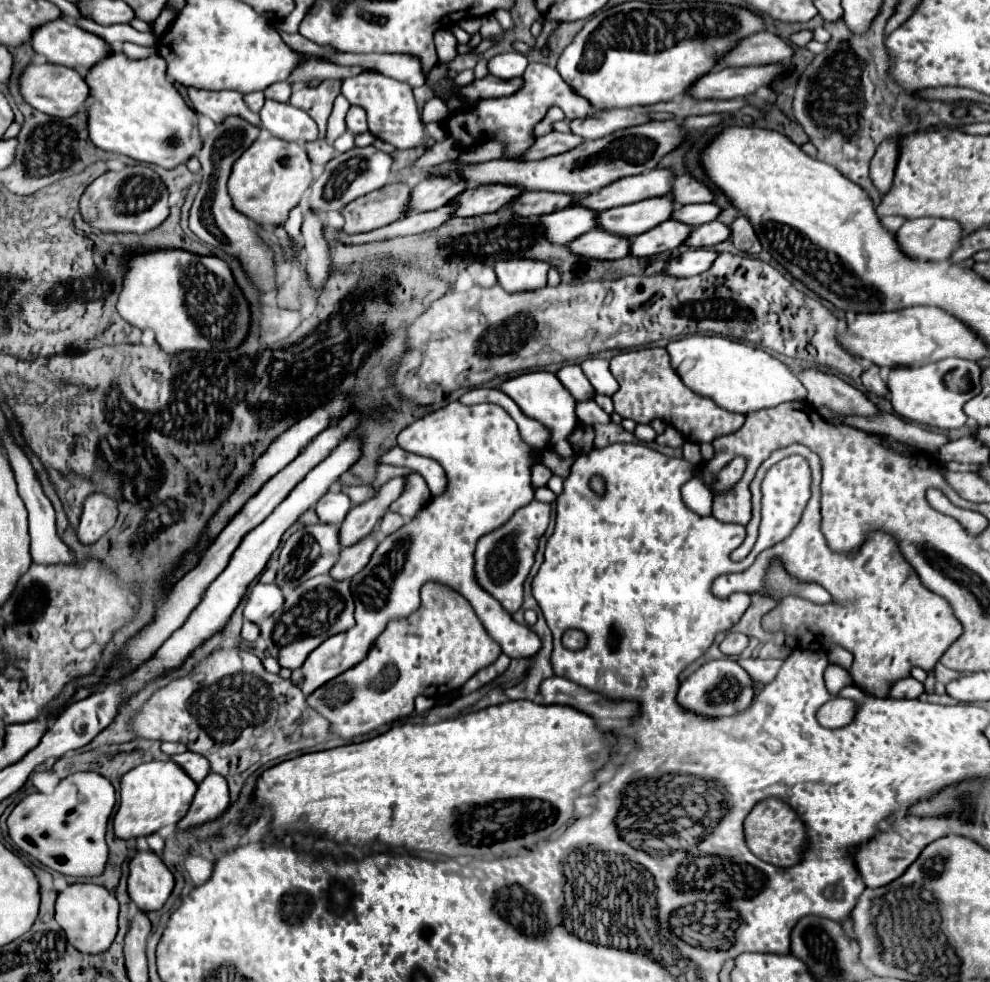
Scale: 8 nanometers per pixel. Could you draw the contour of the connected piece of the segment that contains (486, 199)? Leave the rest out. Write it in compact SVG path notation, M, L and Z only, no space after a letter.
M468 187L460 195L456 195L450 203L454 203L454 217L472 217L472 215L484 215L502 209L512 199L516 199L522 191L518 187Z

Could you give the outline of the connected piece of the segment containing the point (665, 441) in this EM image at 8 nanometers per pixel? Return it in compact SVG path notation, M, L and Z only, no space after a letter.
M666 427L664 433L656 437L656 443L658 445L668 445L668 447L682 447L684 437L678 431L674 431L674 427Z

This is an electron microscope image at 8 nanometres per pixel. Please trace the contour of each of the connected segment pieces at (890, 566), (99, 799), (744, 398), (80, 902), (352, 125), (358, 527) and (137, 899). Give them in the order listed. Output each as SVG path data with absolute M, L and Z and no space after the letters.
M790 445L790 447L784 447L784 449L778 449L774 451L758 469L754 481L750 483L750 492L752 495L752 519L750 523L746 525L746 539L744 543L732 551L732 559L734 561L740 561L744 559L750 549L754 547L758 537L758 523L760 523L760 491L758 491L758 497L754 497L754 489L760 487L766 471L778 463L780 459L784 457L790 457L790 455L802 455L808 463L810 463L810 469L812 469L812 497L802 513L802 519L800 523L794 527L794 533L790 535L790 539L784 539L780 541L778 545L762 551L754 565L742 573L728 573L728 575L722 575L714 581L714 593L718 597L726 597L730 593L745 592L750 595L756 593L762 593L764 591L764 575L766 574L766 567L768 563L775 556L780 557L780 561L784 563L786 571L790 571L790 575L798 575L798 579L810 579L814 583L822 583L822 587L826 587L826 591L832 595L832 603L828 605L812 605L810 601L802 601L802 599L782 599L778 603L778 607L774 607L772 611L766 613L766 619L762 623L764 631L768 633L776 633L776 631L782 631L786 637L794 637L798 641L798 647L800 649L810 649L810 651L826 651L830 645L840 645L844 649L848 649L852 655L854 655L854 665L850 669L852 673L852 679L854 684L858 687L862 687L866 693L874 693L878 698L888 697L888 687L898 681L898 679L904 679L910 675L910 671L914 667L920 667L924 671L932 671L934 665L940 661L940 657L946 653L946 649L950 647L950 643L954 643L954 639L958 639L962 635L962 625L958 623L958 619L954 617L950 605L946 603L946 599L942 599L940 595L932 593L930 589L926 589L920 581L920 577L916 575L916 571L906 563L906 559L902 557L894 537L890 537L888 533L872 533L868 539L866 539L866 545L862 545L858 549L858 553L852 553L846 557L846 553L834 553L828 549L826 545L826 539L820 531L820 459L818 455L814 455L808 447L804 445Z
M74 773L60 781L52 793L26 795L8 817L8 833L16 847L42 865L72 877L102 875L108 845L106 827L116 805L114 785L100 773Z
M694 335L668 343L666 351L670 355L670 365L682 383L696 395L712 399L726 411L750 415L754 411L776 407L786 401L806 399L806 389L802 387L800 379L782 361L774 359L764 349L730 341L726 337Z
M72 883L58 895L56 919L62 925L70 945L78 947L78 951L100 953L110 947L118 931L118 899L102 885Z
M352 105L348 115L346 115L346 125L352 133L364 133L368 131L368 123L366 123L366 111L362 107Z
M394 477L388 483L384 483L374 493L374 497L352 507L340 525L340 543L350 545L362 539L362 535L368 535L374 529L374 525L384 517L392 501L398 499L398 495L402 493L402 487L404 487L404 479Z
M134 851L130 857L130 877L128 877L128 893L130 899L142 911L160 909L170 897L174 887L174 877L164 865L162 857L154 851Z

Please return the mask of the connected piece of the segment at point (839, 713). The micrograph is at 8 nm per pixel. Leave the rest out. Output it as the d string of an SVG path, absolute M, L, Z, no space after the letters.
M833 698L828 703L824 703L818 713L816 719L822 727L844 727L846 723L851 723L857 711L857 706L850 703L846 698Z

